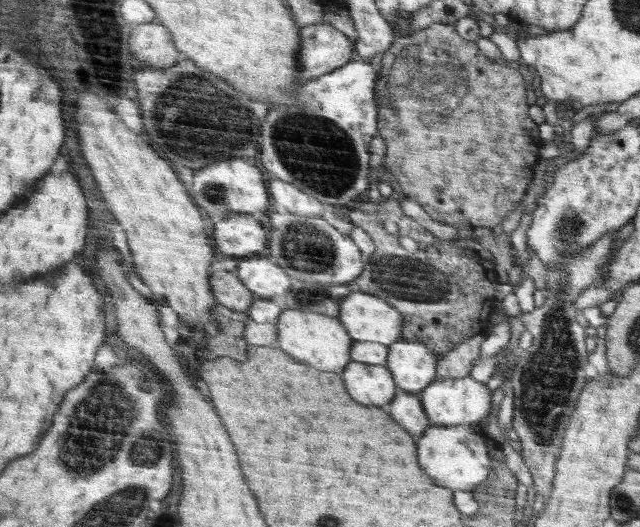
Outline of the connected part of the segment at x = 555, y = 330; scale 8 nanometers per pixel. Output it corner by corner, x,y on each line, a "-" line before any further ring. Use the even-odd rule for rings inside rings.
619,230
605,233
594,245
590,245
579,254
573,254
569,260
565,260
563,264
552,267
552,269
546,269
546,266
537,257
537,253
527,246
531,258
527,265
529,270
527,270
526,274
533,279
536,289
544,291
546,300
540,308
519,315
525,329
533,335
533,345
529,349
523,350
519,362
515,364
512,372
511,383
514,392
512,427
519,436
520,443
517,448
531,472
534,490
537,493
550,494
555,479
555,464
562,451
567,424
570,423
570,416
573,415
574,409
577,407
578,397
588,380
585,367
587,367
587,359
589,359
590,355
584,343
586,338
585,328
578,324
575,319
579,311
581,311
575,308
575,299
587,287
593,287
594,284
599,284
602,281
602,268
607,265
607,259
609,259
611,250
616,245
616,236
619,233

